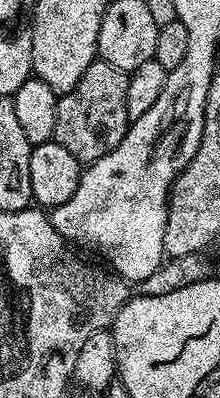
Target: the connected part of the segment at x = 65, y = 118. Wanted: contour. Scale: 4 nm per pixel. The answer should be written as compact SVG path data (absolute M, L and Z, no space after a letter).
M94 60L77 85L58 99L53 139L82 162L98 160L103 154L115 150L115 146L123 142L131 123L127 114L128 85L128 72L119 70L119 66L111 66L106 60Z

